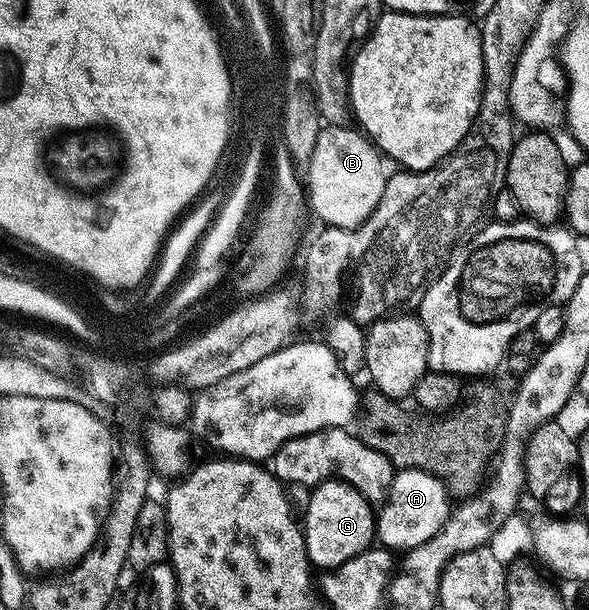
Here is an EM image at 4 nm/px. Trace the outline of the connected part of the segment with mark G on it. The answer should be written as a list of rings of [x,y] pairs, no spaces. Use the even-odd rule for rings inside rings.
[[[330,479],[321,482],[312,490],[309,502],[305,505],[305,521],[303,520],[303,532],[305,535],[305,550],[309,556],[310,566],[321,568],[321,571],[337,569],[343,563],[347,563],[352,557],[359,557],[361,553],[370,548],[375,541],[375,509],[370,505],[355,487],[351,487],[345,481]]]

